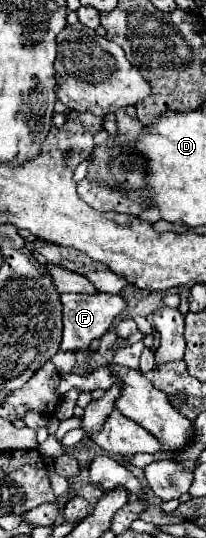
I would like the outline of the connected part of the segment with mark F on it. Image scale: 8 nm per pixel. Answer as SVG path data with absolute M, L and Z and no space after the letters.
M62 293L62 323L64 323L64 337L60 351L80 351L88 349L90 341L96 337L102 337L112 321L126 309L126 299L120 295L110 293L92 293L92 295L76 295L76 293Z

